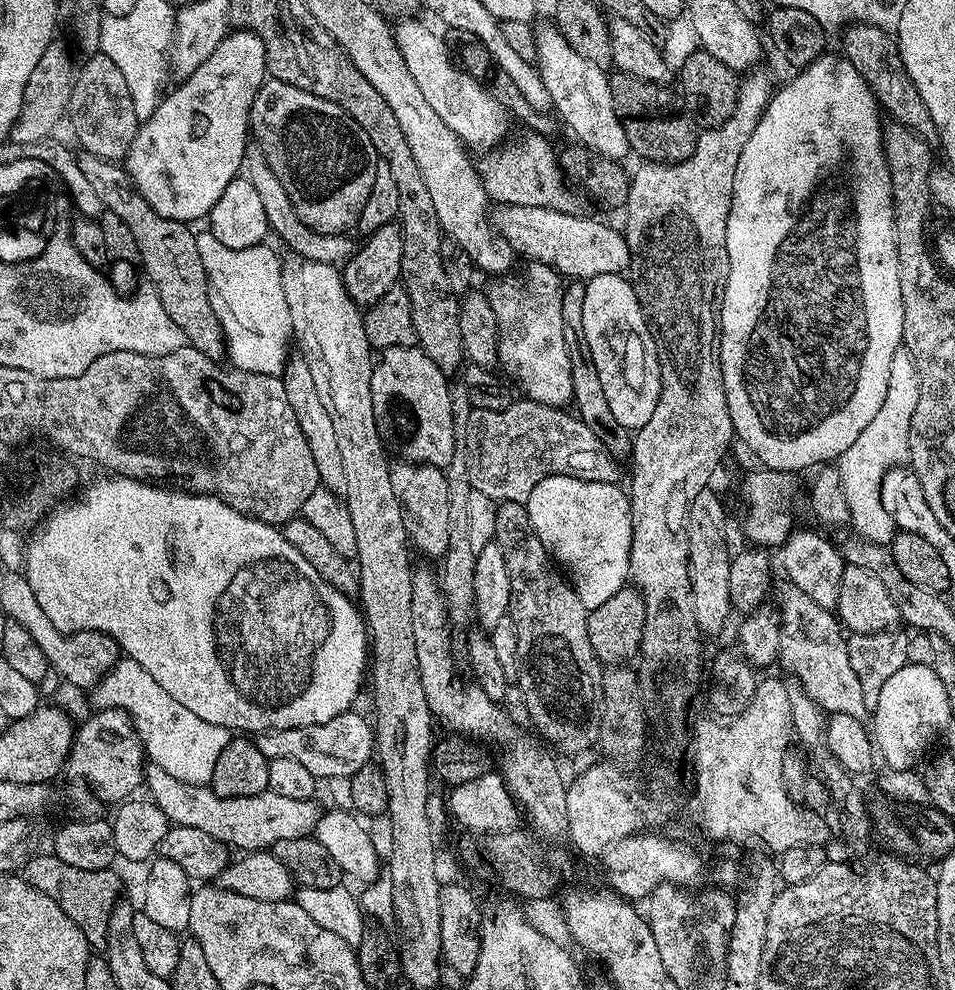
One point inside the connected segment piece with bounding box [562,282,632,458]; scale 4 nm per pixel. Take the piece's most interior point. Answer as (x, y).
(589, 399)

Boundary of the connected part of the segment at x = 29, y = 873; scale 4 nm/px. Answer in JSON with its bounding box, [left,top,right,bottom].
[22,855,122,945]

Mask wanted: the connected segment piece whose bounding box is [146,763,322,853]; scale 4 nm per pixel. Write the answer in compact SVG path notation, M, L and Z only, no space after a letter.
M149 763L146 768L147 786L147 795L151 801L161 808L162 814L173 825L206 830L206 834L214 834L214 838L233 849L244 848L240 850L245 853L268 850L286 838L309 835L322 815L322 808L316 805L315 799L282 798L282 794L271 790L246 798L222 798L214 794L209 785L182 782L153 763Z

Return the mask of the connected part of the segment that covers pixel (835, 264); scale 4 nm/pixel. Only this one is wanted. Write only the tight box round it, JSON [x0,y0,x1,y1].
[718,54,904,473]

